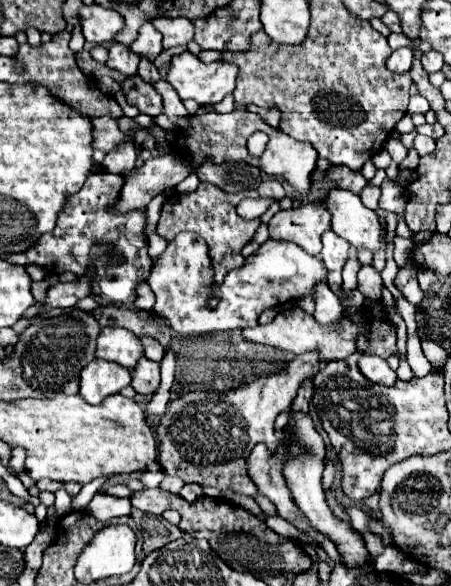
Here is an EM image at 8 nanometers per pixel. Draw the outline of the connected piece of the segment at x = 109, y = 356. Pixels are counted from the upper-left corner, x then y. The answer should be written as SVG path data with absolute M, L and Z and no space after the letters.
M102 328L102 334L98 336L96 358L134 370L138 360L144 358L144 348L140 338L124 328Z

